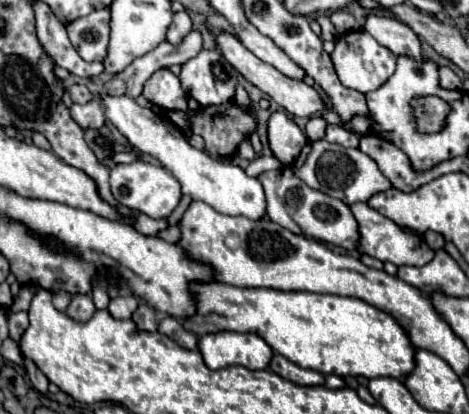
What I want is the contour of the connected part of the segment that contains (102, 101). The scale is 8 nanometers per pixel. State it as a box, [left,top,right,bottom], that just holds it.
[95,93,265,219]

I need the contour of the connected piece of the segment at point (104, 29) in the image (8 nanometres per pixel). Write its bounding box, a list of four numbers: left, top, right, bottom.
[67,9,109,61]

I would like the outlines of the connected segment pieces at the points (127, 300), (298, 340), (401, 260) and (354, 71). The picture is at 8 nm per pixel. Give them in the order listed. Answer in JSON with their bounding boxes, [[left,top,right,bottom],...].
[[107,295,137,319],[185,283,415,379],[349,203,435,265],[331,31,397,93]]

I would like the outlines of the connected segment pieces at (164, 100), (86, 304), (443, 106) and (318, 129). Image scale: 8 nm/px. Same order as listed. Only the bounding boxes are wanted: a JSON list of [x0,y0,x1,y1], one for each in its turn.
[[143,69,187,111],[65,293,97,321],[413,96,449,133],[305,117,327,143]]

